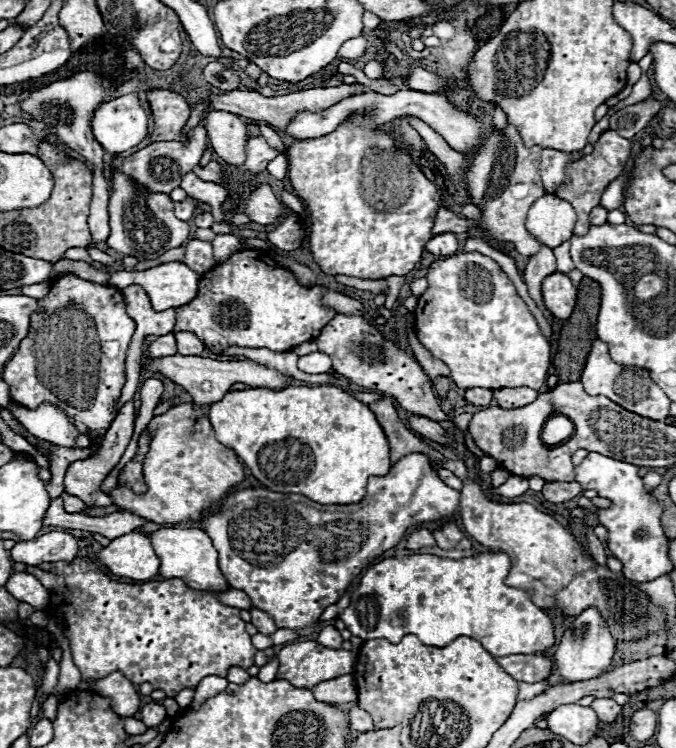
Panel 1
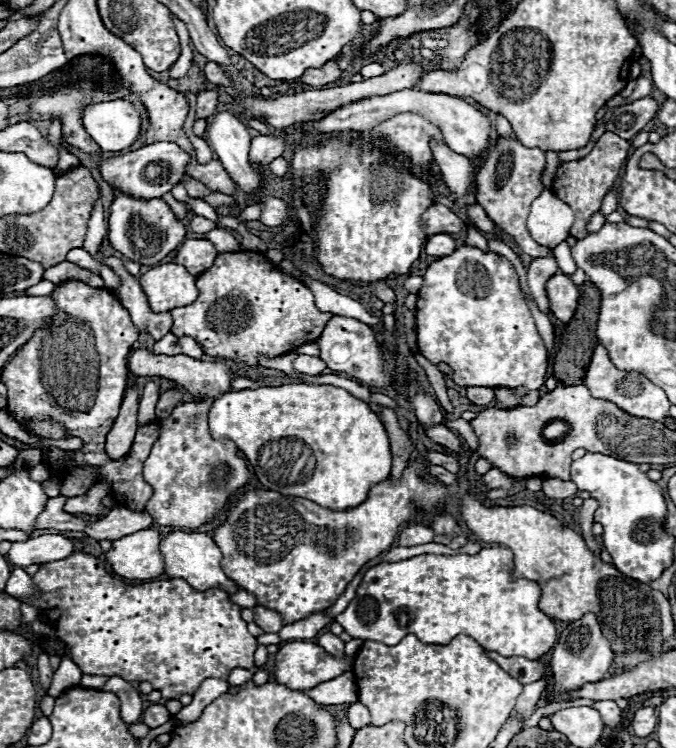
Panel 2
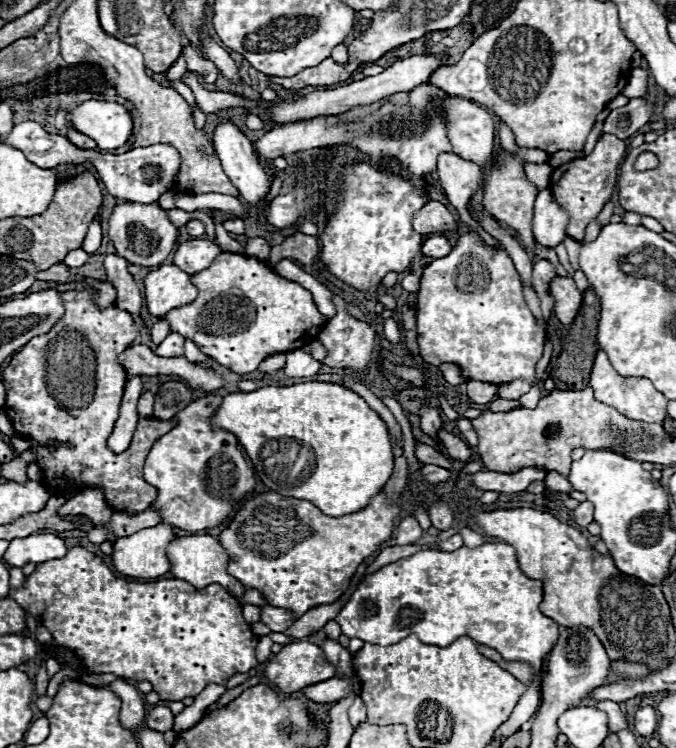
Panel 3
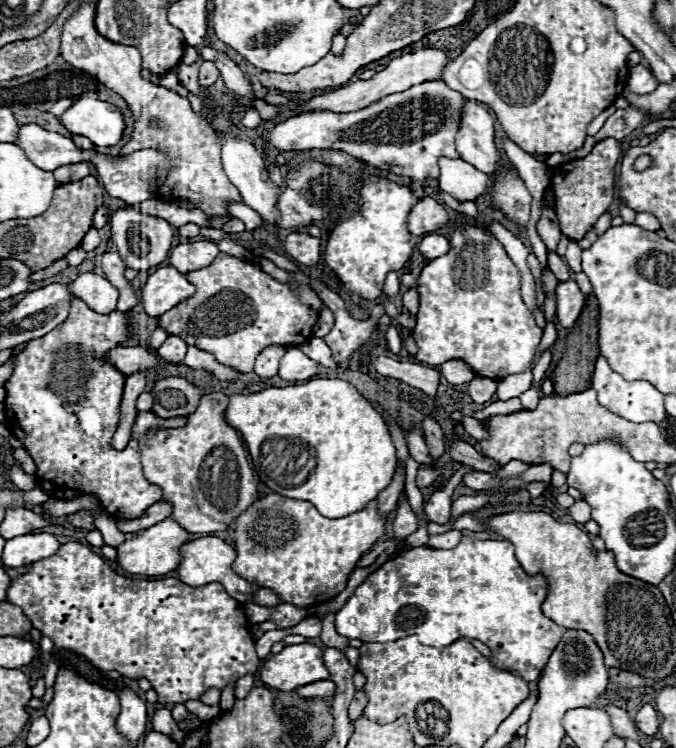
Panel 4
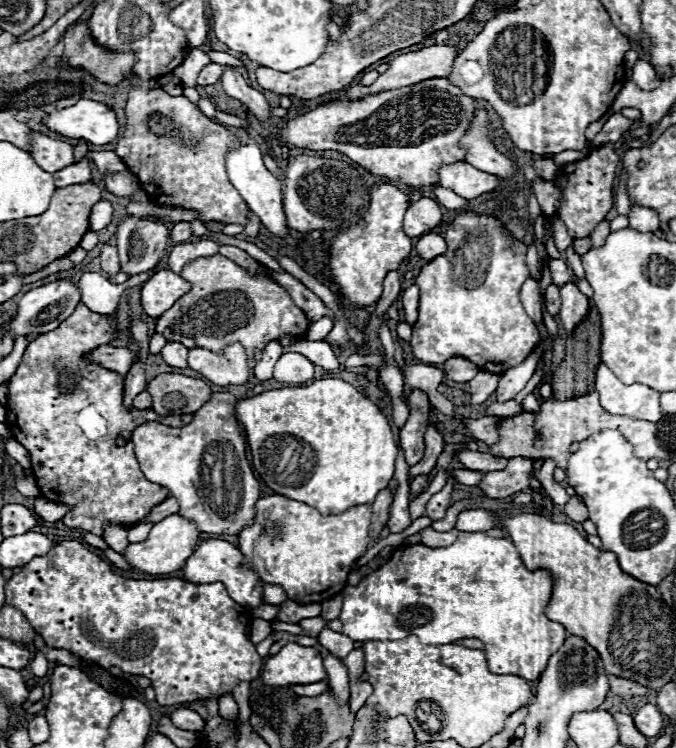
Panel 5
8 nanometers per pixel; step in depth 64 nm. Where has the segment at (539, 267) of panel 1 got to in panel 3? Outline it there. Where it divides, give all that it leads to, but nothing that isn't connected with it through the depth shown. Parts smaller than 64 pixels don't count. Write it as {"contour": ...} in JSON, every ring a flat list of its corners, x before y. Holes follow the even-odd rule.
{"contour":[[536,260,534,270,532,270,532,288,536,290,540,298,540,308,542,316,548,320,552,316,554,308,554,298,550,296,550,280,556,276,554,266,548,260]]}

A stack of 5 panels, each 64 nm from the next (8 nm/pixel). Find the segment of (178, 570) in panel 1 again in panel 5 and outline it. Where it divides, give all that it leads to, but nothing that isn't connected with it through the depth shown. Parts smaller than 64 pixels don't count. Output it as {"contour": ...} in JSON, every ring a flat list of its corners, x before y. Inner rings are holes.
{"contour":[[210,538,210,540,202,540,192,556,186,560,184,564,184,580,186,582,192,582,192,584,212,584,212,582,222,582,228,590,228,594,232,596,234,602,246,606,246,608,256,608,262,604,262,582,260,578,252,572,252,570,244,570,240,566,242,562,242,554,240,550,226,542,226,540,216,540,216,538]]}

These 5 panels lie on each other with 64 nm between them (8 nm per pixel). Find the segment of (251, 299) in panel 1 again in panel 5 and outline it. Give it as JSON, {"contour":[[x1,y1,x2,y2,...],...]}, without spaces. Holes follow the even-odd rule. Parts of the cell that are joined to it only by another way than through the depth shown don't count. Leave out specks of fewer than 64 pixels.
{"contour":[[222,254,186,264,180,276,192,284,192,290,158,318,156,332,168,340,186,344,186,348,222,352,226,344,240,342,242,348,246,348,246,356,254,356,256,350,262,350,268,342,280,340,286,334,292,334,294,340,302,340,308,332,310,318,292,302,280,284,268,276,250,274]]}

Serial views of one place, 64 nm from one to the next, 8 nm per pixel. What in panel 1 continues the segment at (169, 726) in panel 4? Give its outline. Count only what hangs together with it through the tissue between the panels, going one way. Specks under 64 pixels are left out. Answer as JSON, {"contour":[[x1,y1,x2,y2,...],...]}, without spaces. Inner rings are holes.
{"contour":[[150,702,150,704,144,704,144,706,140,708,140,716,142,716,142,722,144,722,148,728,152,728,152,726,160,724,160,722,166,718,166,710,164,710,164,706]]}

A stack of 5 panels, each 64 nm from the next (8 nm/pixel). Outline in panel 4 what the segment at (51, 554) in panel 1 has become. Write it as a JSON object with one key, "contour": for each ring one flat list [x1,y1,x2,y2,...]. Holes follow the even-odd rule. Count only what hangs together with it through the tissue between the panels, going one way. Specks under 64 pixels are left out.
{"contour":[[46,532,16,536,12,540,6,540,6,546,2,552,2,564,8,568,28,566,58,554,60,546,62,544,58,542,58,538]]}

